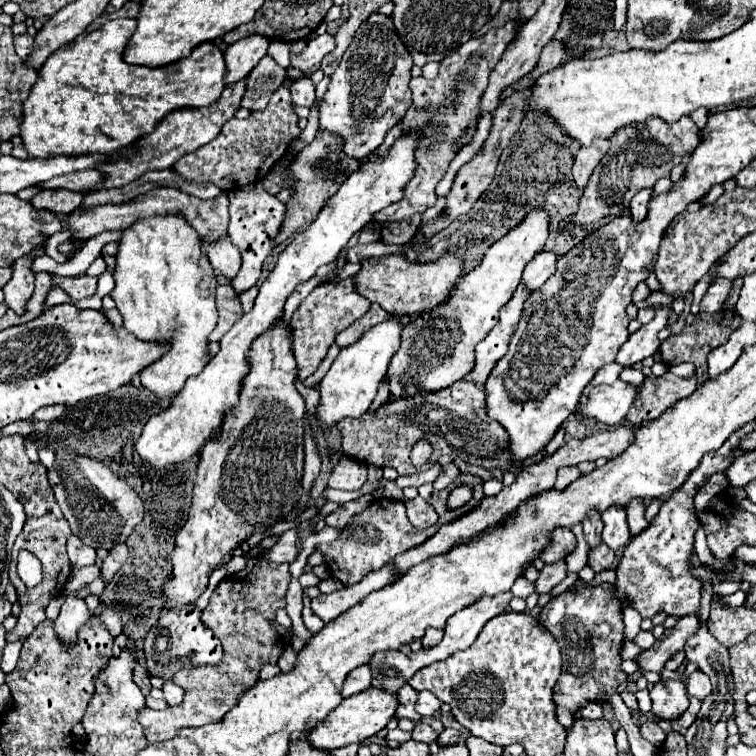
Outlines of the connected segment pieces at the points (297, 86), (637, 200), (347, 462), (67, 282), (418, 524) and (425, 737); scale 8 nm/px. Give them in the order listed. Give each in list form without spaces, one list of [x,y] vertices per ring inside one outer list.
[[[299,78],[291,84],[291,100],[297,106],[311,106],[315,102],[315,84],[311,78]]]
[[[639,190],[639,194],[635,194],[635,198],[631,198],[629,202],[629,210],[633,216],[633,222],[641,222],[647,214],[647,202],[651,200],[653,190]]]
[[[341,456],[339,464],[329,476],[329,488],[359,490],[367,482],[367,466],[355,458]]]
[[[51,274],[51,282],[65,290],[73,300],[83,300],[83,298],[89,298],[95,294],[97,290],[97,278],[91,278],[87,274],[81,274],[81,276],[75,276],[75,278],[65,278],[65,276],[57,276],[57,274]]]
[[[417,496],[413,500],[403,498],[403,504],[407,508],[407,518],[411,520],[411,524],[415,528],[428,528],[438,522],[438,514],[421,496]]]
[[[427,722],[417,724],[415,730],[413,730],[413,740],[421,740],[421,742],[427,742],[427,744],[435,744],[437,742],[437,736],[439,734]]]

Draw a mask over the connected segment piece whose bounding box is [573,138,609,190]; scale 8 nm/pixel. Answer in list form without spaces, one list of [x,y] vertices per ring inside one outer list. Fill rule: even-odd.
[[[595,138],[595,142],[591,142],[591,146],[581,146],[579,152],[575,154],[575,162],[573,162],[573,178],[577,188],[585,188],[591,170],[599,164],[599,160],[603,158],[603,154],[609,148],[609,140],[607,138]]]

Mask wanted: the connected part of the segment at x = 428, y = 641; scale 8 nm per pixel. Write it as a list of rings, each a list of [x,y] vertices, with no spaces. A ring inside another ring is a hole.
[[[429,628],[429,630],[425,632],[425,636],[421,638],[421,642],[423,642],[423,648],[431,648],[431,646],[437,646],[437,644],[441,642],[441,638],[443,638],[443,630],[435,630],[435,628]]]

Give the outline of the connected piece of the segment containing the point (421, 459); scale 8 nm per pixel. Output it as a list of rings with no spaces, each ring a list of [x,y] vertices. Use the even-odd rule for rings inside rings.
[[[417,442],[411,450],[411,460],[415,466],[421,466],[421,464],[427,464],[429,458],[433,454],[433,448],[429,442]]]

